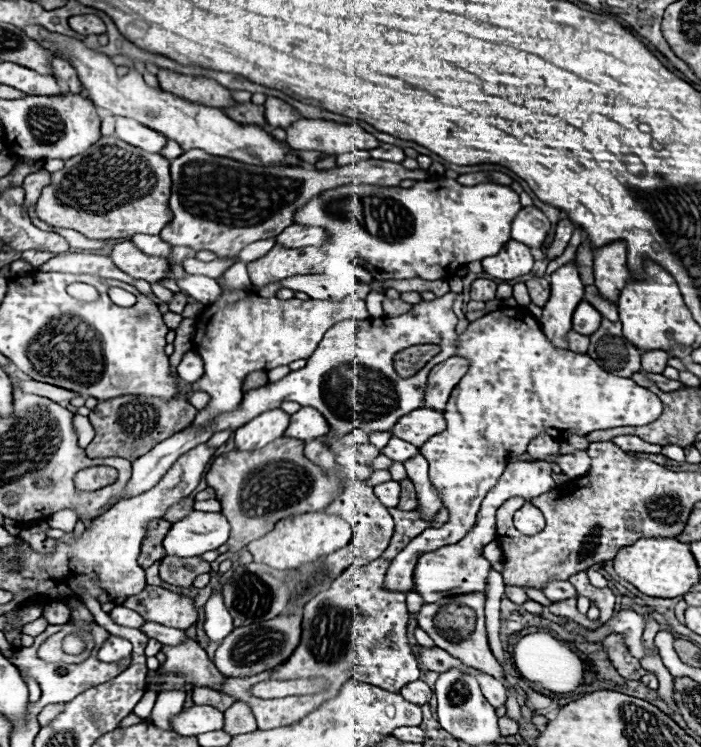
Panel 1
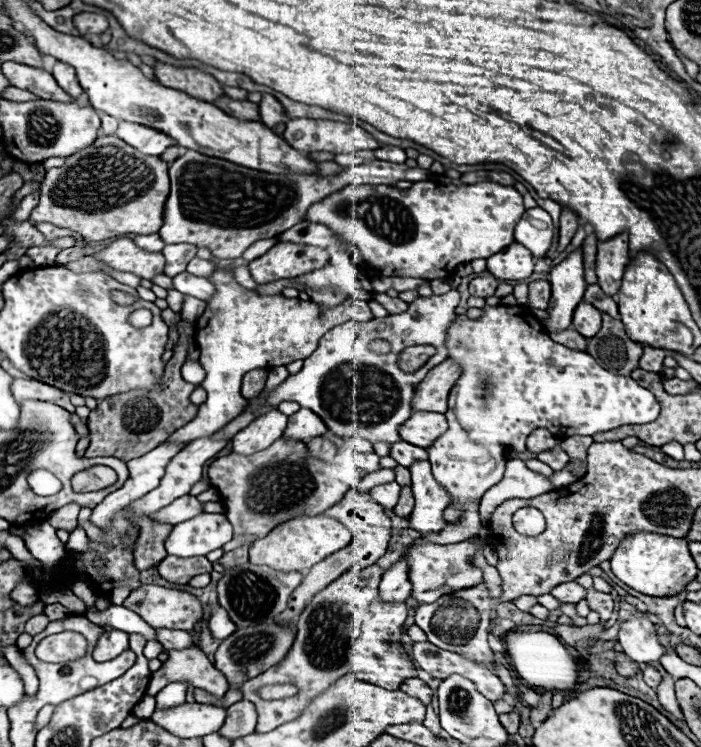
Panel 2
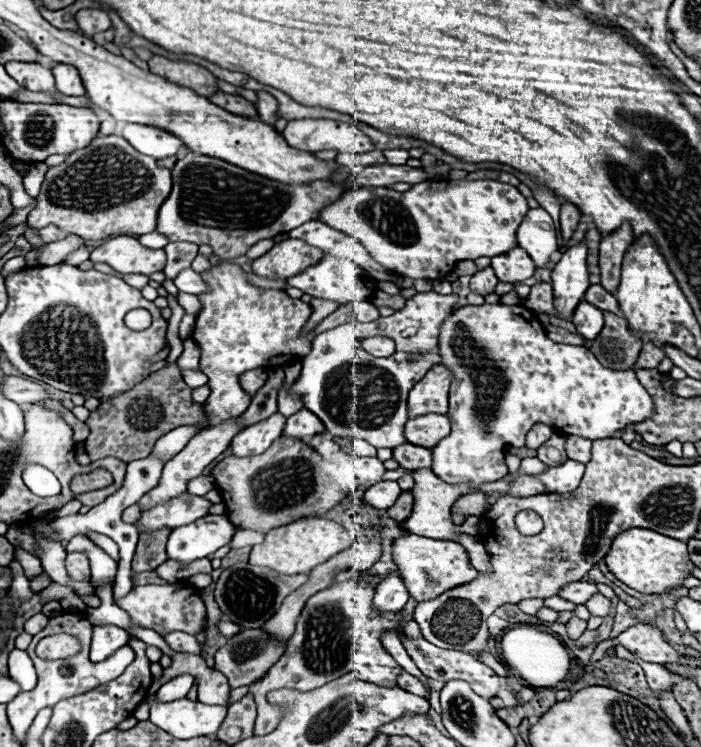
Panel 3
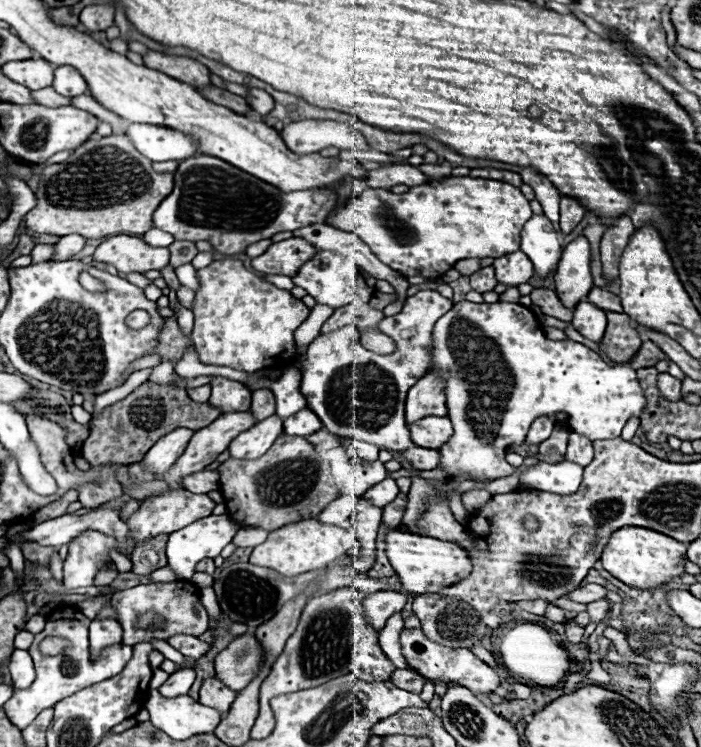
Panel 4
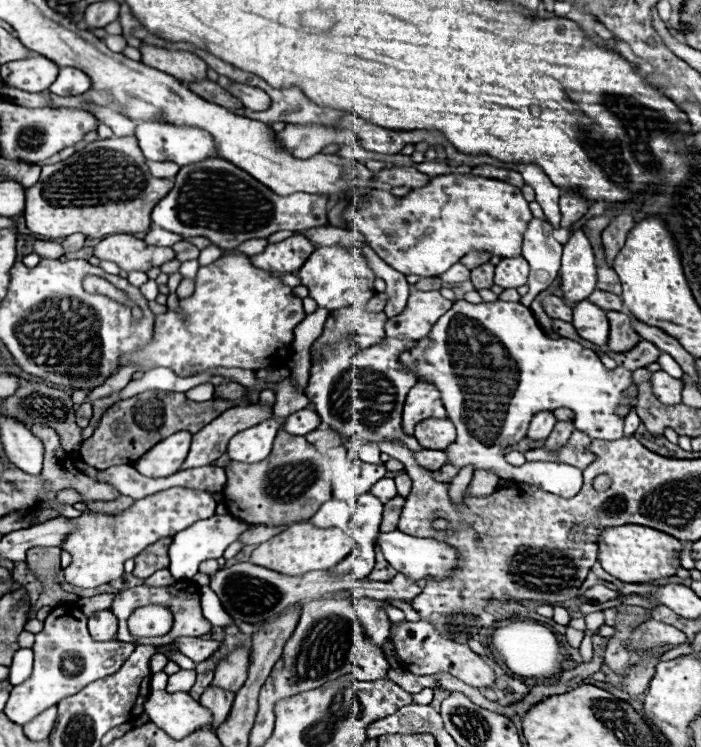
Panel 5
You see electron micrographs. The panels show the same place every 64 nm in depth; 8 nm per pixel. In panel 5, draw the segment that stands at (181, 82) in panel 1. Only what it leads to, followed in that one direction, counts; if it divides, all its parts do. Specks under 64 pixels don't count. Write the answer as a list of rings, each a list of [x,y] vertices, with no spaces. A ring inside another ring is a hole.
[[[142,44],[140,54],[144,64],[166,72],[180,82],[194,82],[206,78],[206,70],[208,70],[206,62],[192,52],[166,50],[166,48],[158,48],[158,46],[154,48],[150,44]]]

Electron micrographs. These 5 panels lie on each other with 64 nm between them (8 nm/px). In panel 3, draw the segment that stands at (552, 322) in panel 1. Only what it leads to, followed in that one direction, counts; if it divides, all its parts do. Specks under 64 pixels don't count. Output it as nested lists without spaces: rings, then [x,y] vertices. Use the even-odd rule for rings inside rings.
[[[584,242],[568,248],[560,262],[552,270],[552,286],[554,286],[554,304],[558,310],[558,318],[568,320],[574,308],[582,302],[590,280],[586,268],[588,248]]]

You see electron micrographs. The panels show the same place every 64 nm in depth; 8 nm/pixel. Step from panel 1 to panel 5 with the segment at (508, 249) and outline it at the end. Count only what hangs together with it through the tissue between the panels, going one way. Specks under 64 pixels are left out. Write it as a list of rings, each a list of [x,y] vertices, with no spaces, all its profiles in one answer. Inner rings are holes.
[[[518,256],[518,258],[502,258],[496,264],[496,276],[494,276],[494,284],[502,286],[502,288],[518,288],[522,284],[526,284],[528,280],[528,262]]]

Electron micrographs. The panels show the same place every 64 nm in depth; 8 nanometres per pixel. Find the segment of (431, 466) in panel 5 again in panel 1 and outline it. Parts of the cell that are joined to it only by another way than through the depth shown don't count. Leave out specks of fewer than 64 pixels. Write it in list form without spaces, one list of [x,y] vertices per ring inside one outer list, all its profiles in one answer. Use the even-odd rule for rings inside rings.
[[[392,436],[390,442],[388,442],[388,446],[382,450],[382,454],[388,456],[388,458],[392,458],[394,462],[406,462],[408,458],[414,458],[416,454],[420,454],[420,448],[416,448],[416,446],[408,444],[408,442]]]

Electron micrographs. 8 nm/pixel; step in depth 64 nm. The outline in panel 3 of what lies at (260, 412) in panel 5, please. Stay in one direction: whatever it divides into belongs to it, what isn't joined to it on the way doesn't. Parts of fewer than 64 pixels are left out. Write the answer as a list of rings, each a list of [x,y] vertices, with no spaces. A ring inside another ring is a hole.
[[[228,418],[228,420],[224,420],[222,424],[216,424],[216,426],[210,426],[210,428],[200,430],[200,432],[186,444],[186,448],[184,448],[180,454],[176,454],[170,462],[164,464],[164,470],[162,470],[162,476],[160,476],[158,486],[152,488],[148,494],[144,494],[144,496],[140,498],[140,502],[138,502],[140,510],[152,508],[152,506],[156,506],[156,504],[160,504],[160,502],[166,502],[166,500],[170,500],[170,498],[174,498],[174,496],[186,492],[188,480],[200,476],[202,470],[204,470],[212,460],[216,460],[216,458],[230,446],[232,438],[234,438],[242,428],[244,428],[244,426],[238,424],[238,418]]]

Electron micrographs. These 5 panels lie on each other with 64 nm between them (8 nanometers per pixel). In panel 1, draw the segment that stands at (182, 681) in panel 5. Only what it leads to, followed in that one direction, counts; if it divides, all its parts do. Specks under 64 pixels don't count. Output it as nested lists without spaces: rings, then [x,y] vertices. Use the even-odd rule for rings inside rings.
[[[164,690],[164,692],[158,692],[156,706],[154,706],[154,710],[152,710],[148,720],[152,724],[164,728],[164,730],[170,730],[170,718],[182,710],[184,698],[186,698],[184,690]]]

